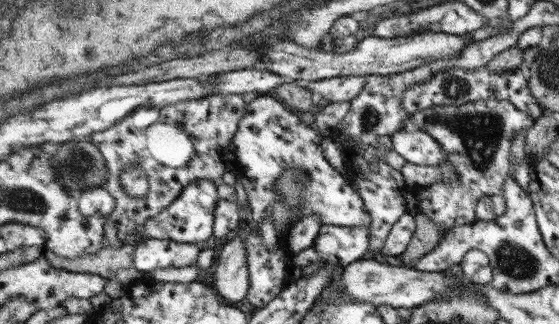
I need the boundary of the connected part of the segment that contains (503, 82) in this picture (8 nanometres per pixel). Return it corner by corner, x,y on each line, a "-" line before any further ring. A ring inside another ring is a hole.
485,66
476,69
451,67
451,69
433,73
425,81
409,85
407,91
403,91
402,106
407,112
415,113
423,110
423,108
437,105
463,104
489,98
495,100
507,99
515,105
515,108
526,112
529,117
535,120
542,115
543,109
529,94
526,84
527,81
525,81
518,68
507,69
504,72
489,72
489,69

